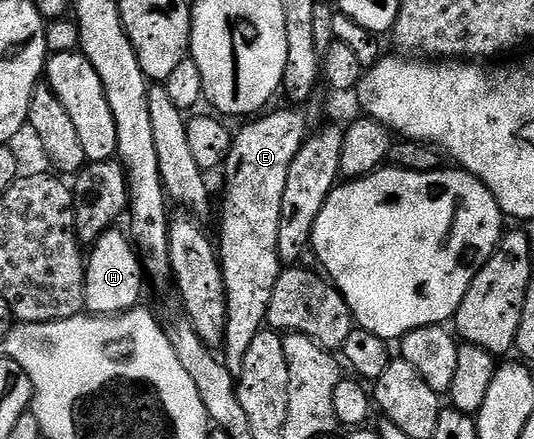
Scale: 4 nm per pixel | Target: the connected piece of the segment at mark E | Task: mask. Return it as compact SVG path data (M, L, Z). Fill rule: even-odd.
M275 110L243 127L233 140L237 168L227 188L225 216L221 224L219 259L228 294L227 334L223 359L231 376L238 380L243 358L251 342L268 321L271 295L283 265L278 250L279 222L282 220L283 191L291 162L310 135L309 118L303 110Z

